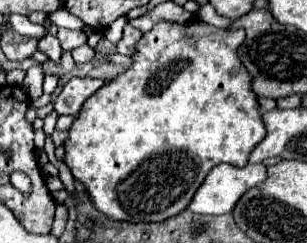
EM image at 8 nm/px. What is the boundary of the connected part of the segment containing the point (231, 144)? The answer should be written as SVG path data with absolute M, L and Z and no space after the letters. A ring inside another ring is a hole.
M193 20L189 24L177 24L177 22L159 22L153 30L149 30L147 34L143 34L143 38L137 42L133 64L119 74L117 78L113 78L111 82L107 82L105 86L101 86L81 108L81 112L77 114L69 138L65 140L65 162L73 174L75 180L79 180L81 184L85 184L85 190L89 192L93 204L107 216L113 220L125 220L125 222L161 222L167 220L169 216L177 216L181 210L185 210L193 198L193 194L197 192L197 188L201 186L201 182L205 180L205 176L221 162L233 164L233 166L245 166L249 162L249 154L253 152L253 148L265 138L267 128L263 124L261 112L259 112L259 100L257 94L253 92L251 84L253 78L249 76L249 72L245 72L241 60L237 60L237 48L243 44L245 40L245 32L239 30L229 30L229 28L215 28L207 22L201 20Z

